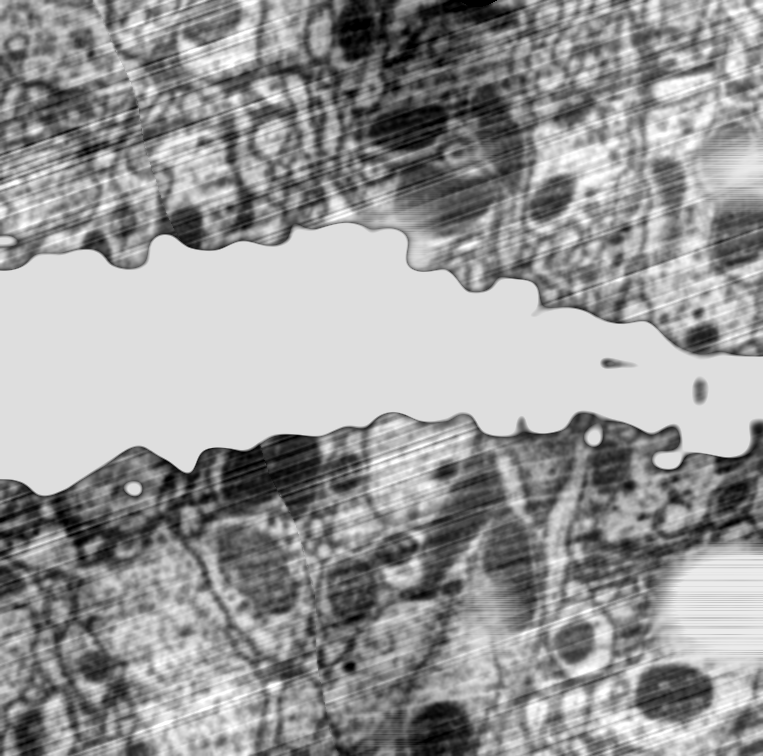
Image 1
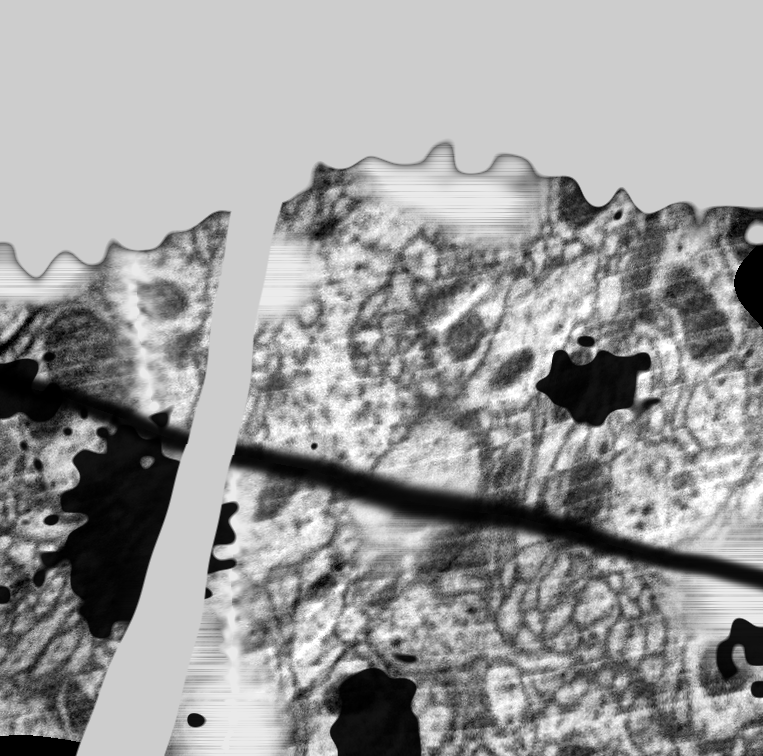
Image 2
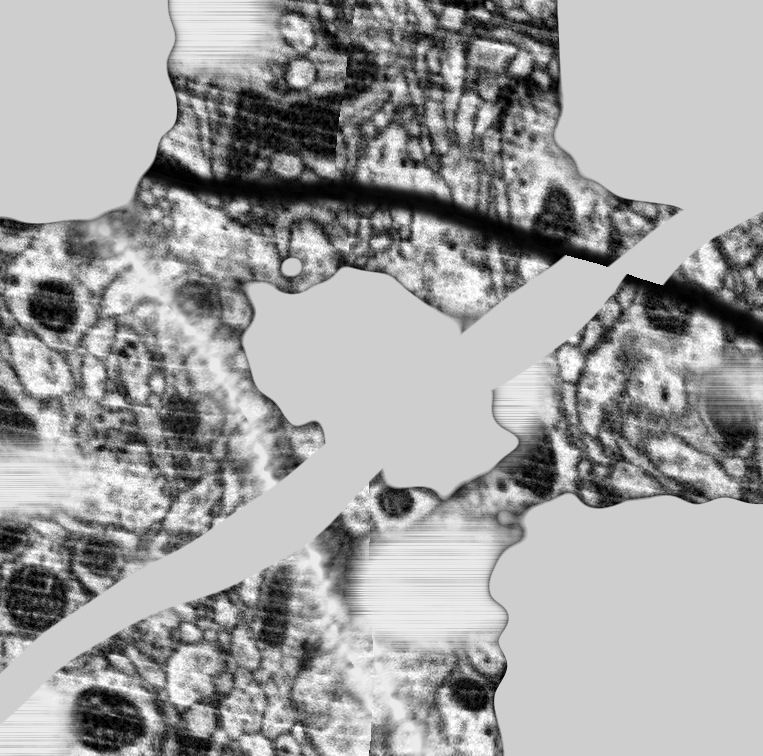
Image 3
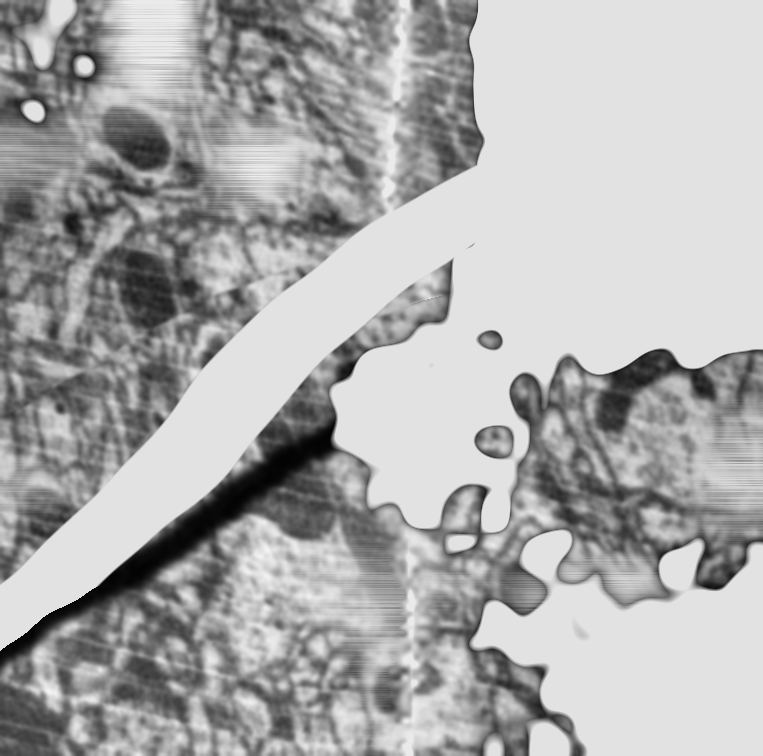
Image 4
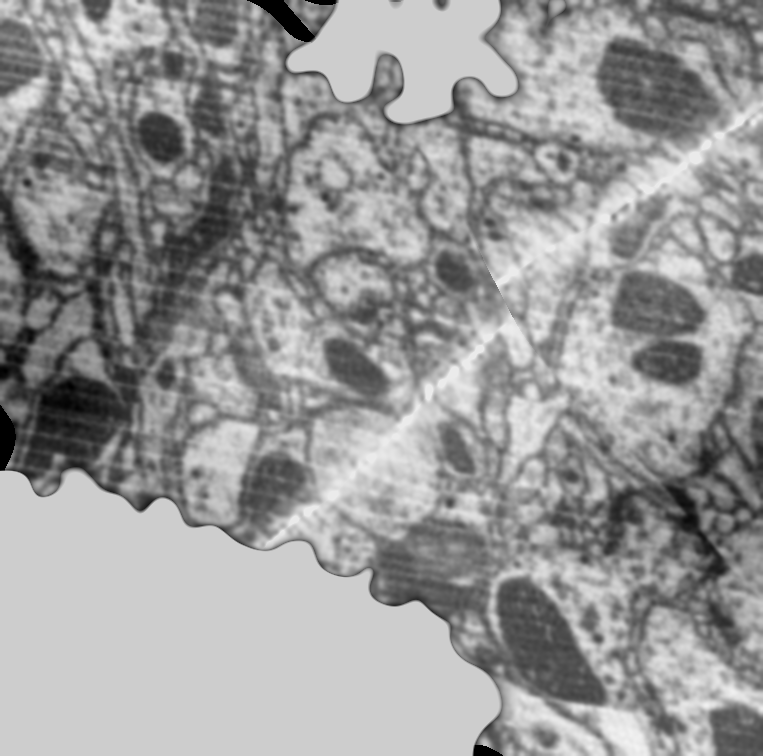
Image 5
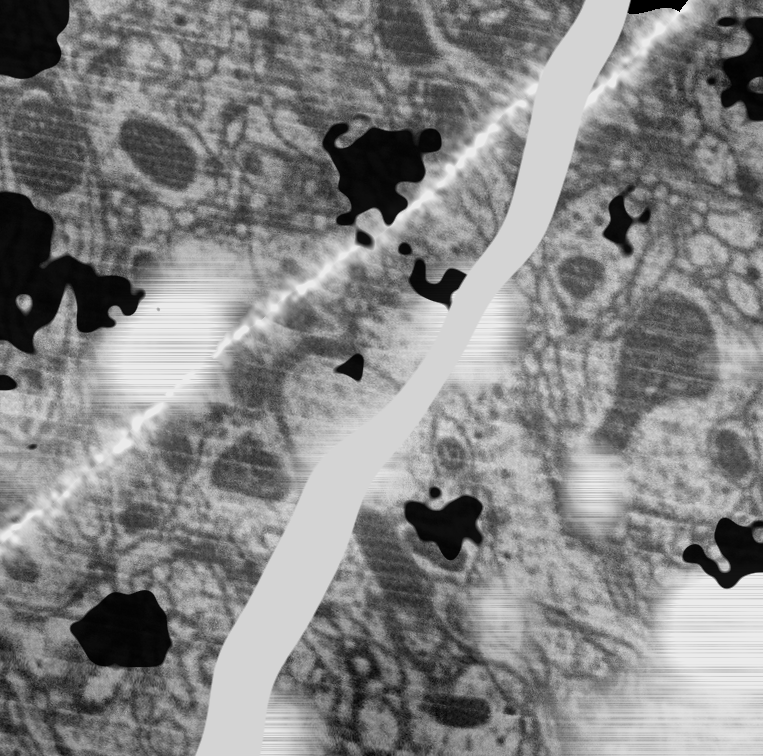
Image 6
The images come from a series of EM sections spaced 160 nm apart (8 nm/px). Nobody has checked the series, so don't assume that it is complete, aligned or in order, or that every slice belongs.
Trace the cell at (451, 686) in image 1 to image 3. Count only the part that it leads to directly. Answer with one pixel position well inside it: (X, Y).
(355, 749)

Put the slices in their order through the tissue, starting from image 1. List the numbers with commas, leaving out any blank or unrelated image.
1, 3, 2, 6, 4, 5

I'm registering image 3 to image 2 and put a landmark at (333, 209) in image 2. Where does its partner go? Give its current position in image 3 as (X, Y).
(419, 140)

